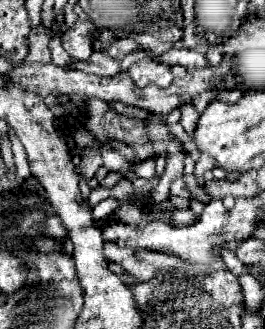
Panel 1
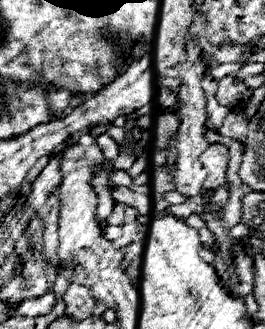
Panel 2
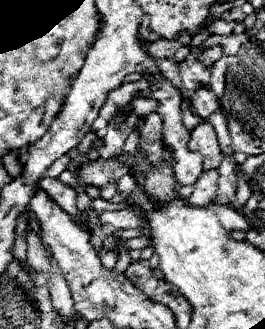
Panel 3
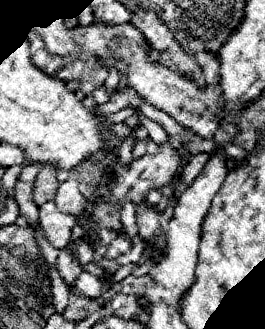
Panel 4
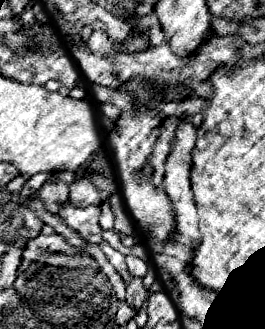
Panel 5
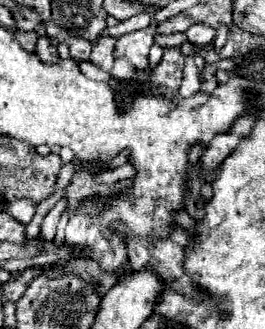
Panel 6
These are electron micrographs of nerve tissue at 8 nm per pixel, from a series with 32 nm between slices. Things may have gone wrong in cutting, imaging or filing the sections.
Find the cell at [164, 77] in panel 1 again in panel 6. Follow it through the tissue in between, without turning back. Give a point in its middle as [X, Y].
[134, 47]

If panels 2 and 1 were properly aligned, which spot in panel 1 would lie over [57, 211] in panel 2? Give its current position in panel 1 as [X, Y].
[165, 257]

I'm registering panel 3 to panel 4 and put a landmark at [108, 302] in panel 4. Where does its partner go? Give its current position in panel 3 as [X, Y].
[175, 54]

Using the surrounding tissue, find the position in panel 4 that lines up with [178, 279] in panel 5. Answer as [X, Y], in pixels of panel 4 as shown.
[156, 310]

